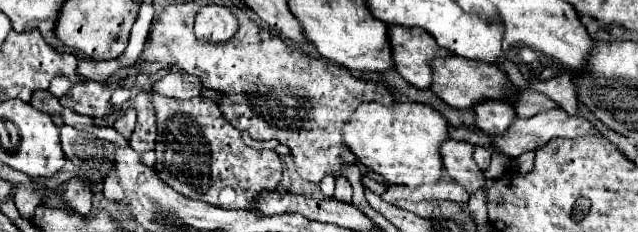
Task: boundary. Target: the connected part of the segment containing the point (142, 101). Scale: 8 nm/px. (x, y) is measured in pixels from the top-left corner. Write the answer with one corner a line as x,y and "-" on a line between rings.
139,93
133,99
133,105
137,109
137,125
135,125
135,133
131,137
131,147
137,151
153,149
157,127
155,127
155,111
153,111
153,105
151,105
147,93

